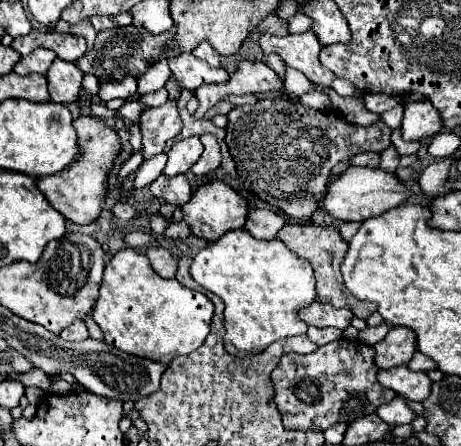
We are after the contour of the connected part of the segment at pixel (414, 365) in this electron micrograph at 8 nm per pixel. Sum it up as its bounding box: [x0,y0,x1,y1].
[409,351,435,371]

